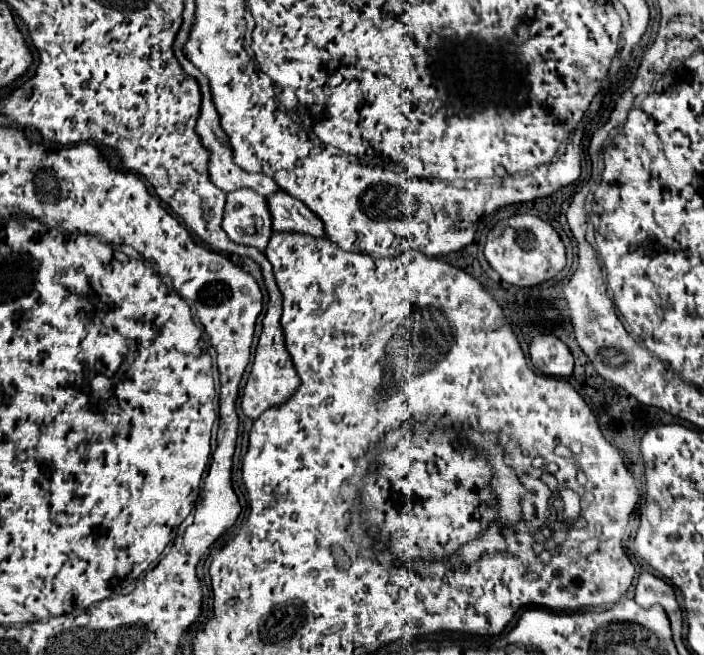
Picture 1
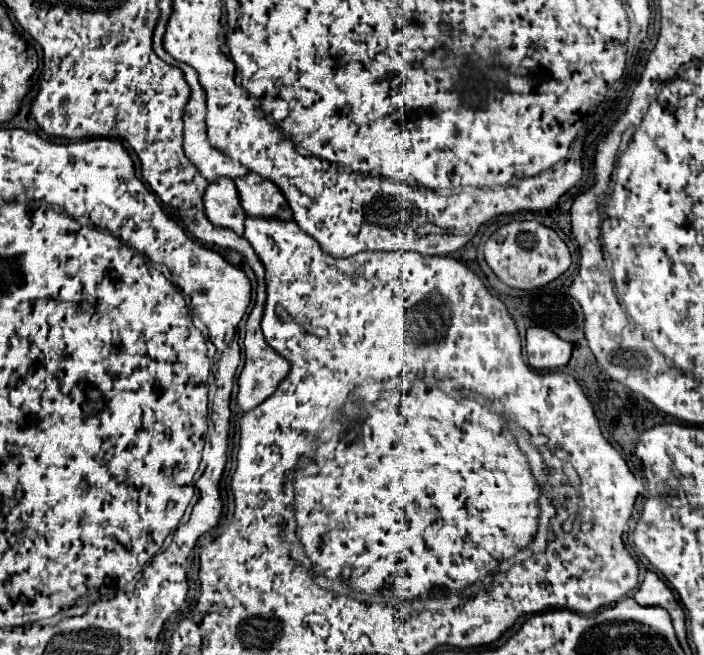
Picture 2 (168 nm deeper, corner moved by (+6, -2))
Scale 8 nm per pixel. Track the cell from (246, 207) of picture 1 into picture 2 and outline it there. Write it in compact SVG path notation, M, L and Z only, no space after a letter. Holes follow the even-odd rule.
M229 178L211 182L203 196L207 218L213 226L231 228L237 236L245 232L247 214L241 208L241 198L237 196L237 186Z

